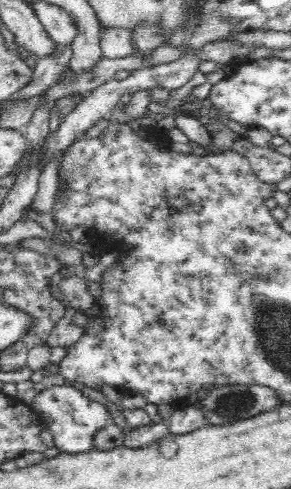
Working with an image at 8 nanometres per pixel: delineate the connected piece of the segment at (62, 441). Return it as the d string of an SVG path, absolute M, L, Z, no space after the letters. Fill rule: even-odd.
M46 383L46 388L37 393L33 398L31 407L40 417L42 417L45 428L50 430L53 434L55 446L62 453L82 453L94 449L94 436L96 432L101 428L104 428L110 418L110 412L108 412L106 405L100 404L100 402L96 402L84 396L80 389L76 389L76 386L70 383L64 385L48 384L48 386Z

